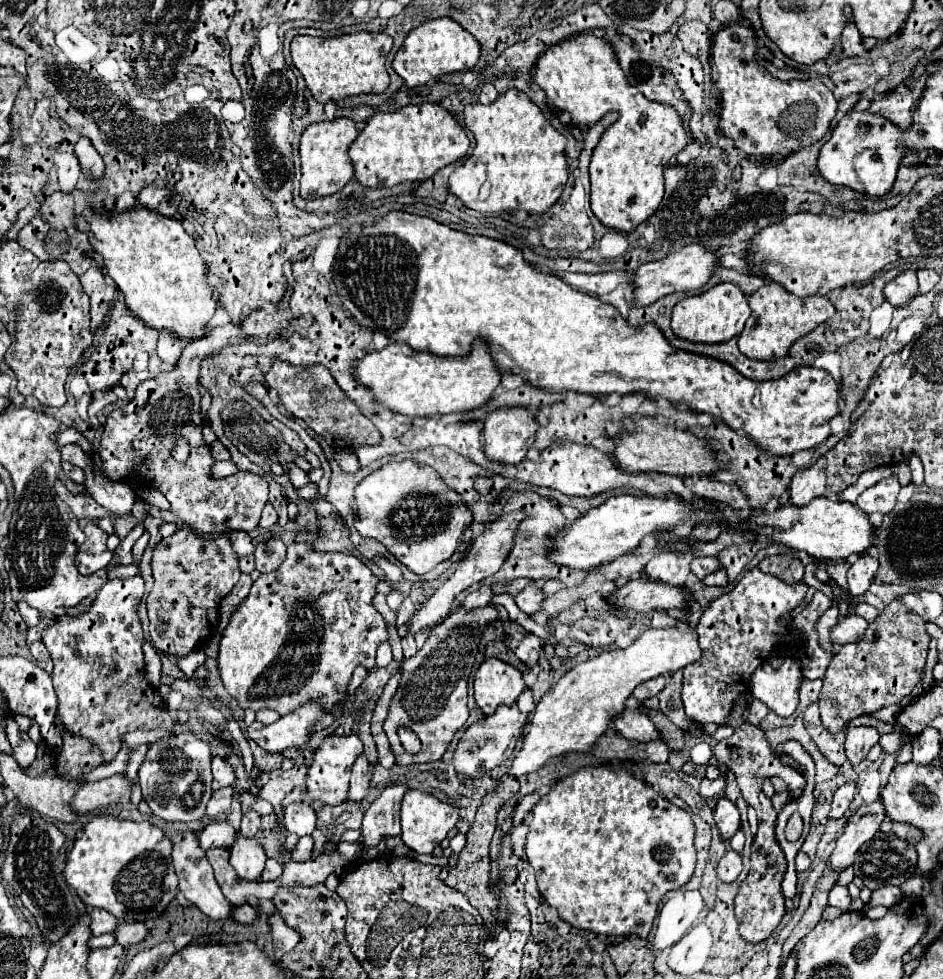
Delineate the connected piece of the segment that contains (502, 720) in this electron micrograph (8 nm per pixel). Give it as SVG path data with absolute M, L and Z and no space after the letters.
M513 704L511 708L503 706L503 708L497 708L497 712L493 716L487 716L475 724L471 724L459 744L457 744L457 750L453 754L453 766L459 774L467 774L467 776L479 776L481 770L491 770L503 762L509 760L509 754L513 752L515 748L515 742L517 738L521 736L521 730L523 726L527 724L527 714L519 712L517 704Z

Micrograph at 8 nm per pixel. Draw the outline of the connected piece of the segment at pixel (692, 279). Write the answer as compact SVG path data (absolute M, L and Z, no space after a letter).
M691 244L687 248L681 248L681 250L665 256L663 260L645 262L637 268L635 278L633 278L633 304L635 306L649 306L655 300L659 300L671 292L697 290L711 278L715 268L717 268L717 256L699 244Z

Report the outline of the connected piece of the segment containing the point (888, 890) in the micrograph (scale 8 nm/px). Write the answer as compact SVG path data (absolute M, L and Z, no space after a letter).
M883 886L883 888L873 890L869 906L885 906L885 908L889 908L889 906L897 904L901 896L903 894L901 894L901 890L897 886Z

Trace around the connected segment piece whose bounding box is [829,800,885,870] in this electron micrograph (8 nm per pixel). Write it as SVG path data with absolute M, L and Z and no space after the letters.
M873 802L867 806L861 806L855 816L847 822L845 832L839 836L837 846L831 854L831 868L843 870L853 864L853 856L859 850L861 844L865 844L881 826L885 818L885 808L883 802Z

